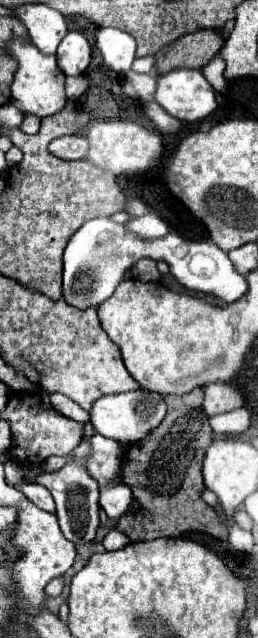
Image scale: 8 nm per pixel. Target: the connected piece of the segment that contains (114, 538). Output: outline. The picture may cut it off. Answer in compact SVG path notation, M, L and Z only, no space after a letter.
M114 527L114 529L112 529L112 531L105 536L102 543L104 543L104 547L106 547L107 551L115 551L128 545L128 543L130 543L130 539Z

